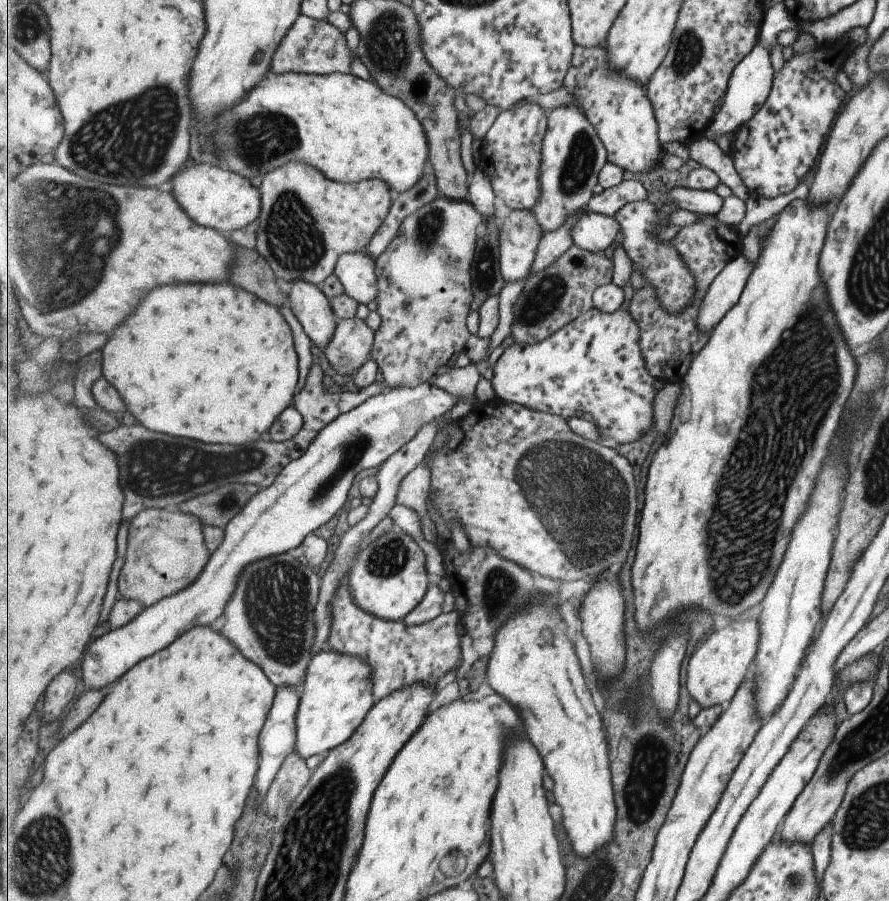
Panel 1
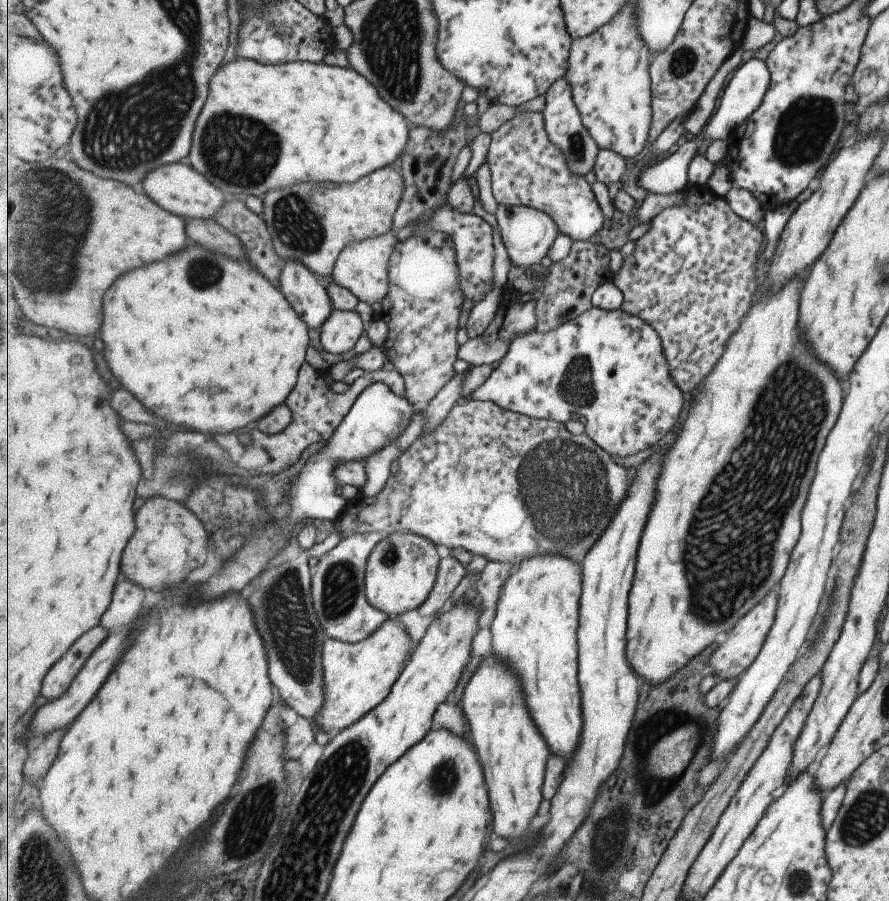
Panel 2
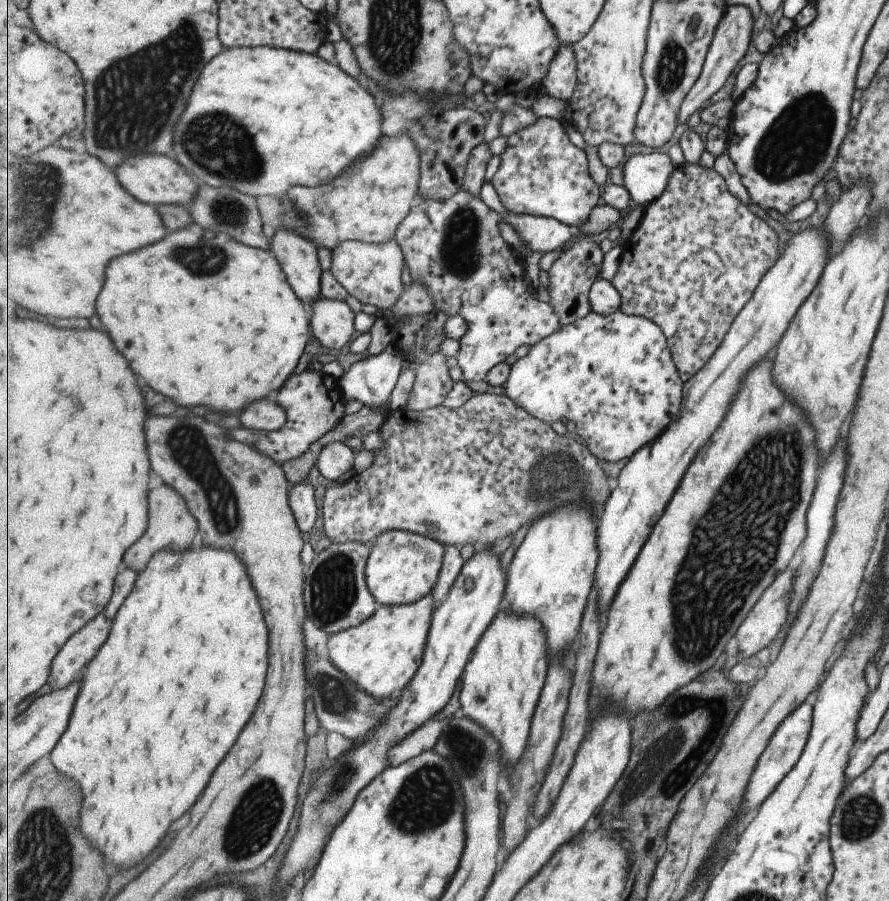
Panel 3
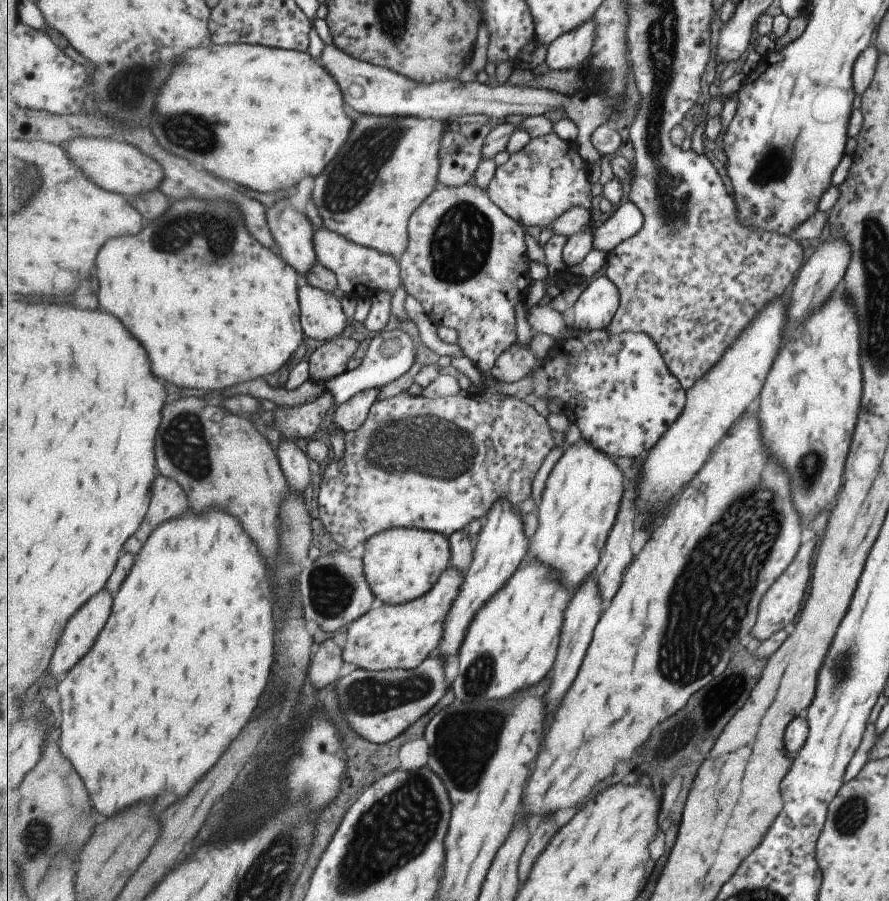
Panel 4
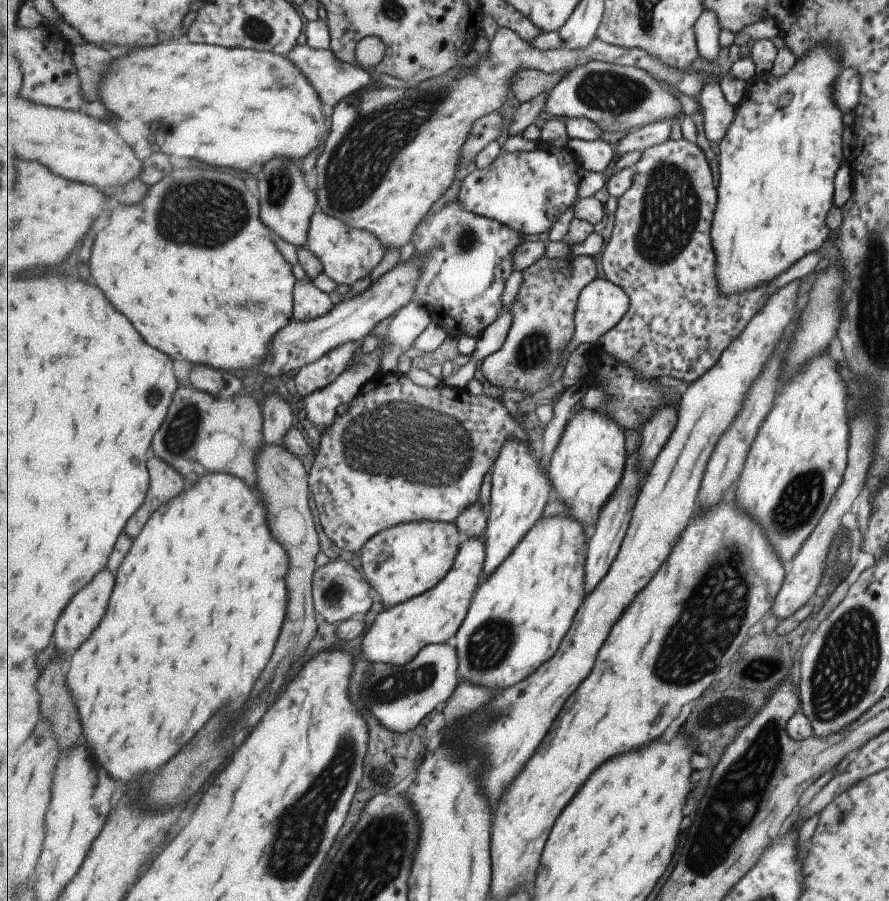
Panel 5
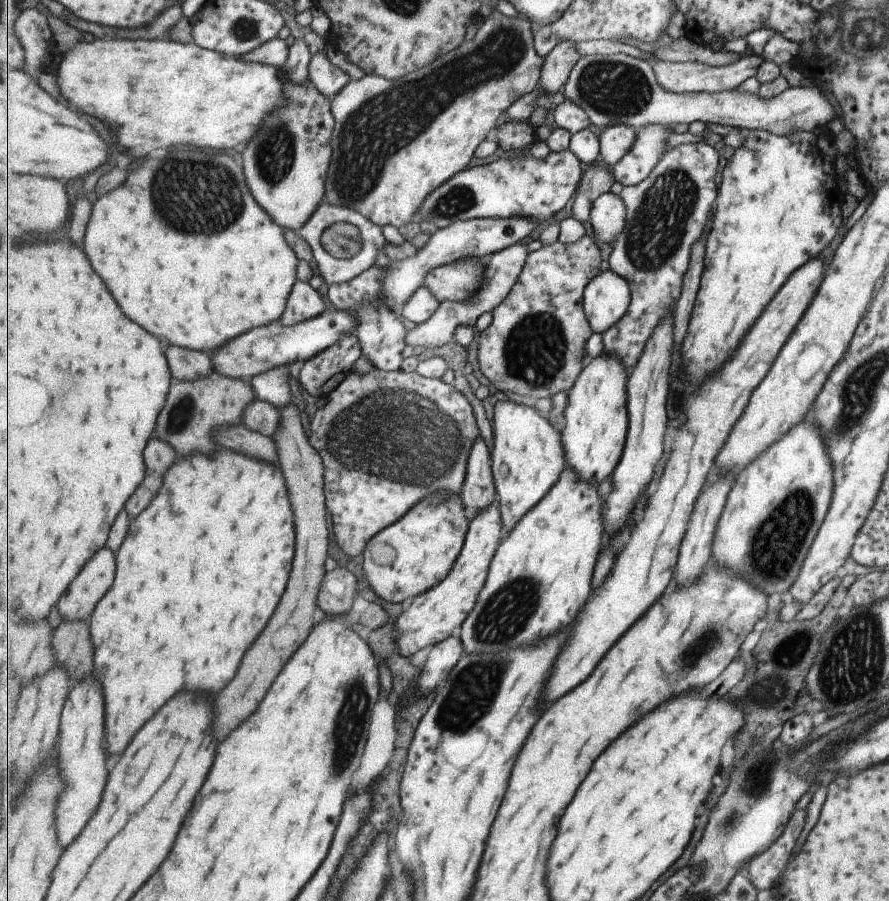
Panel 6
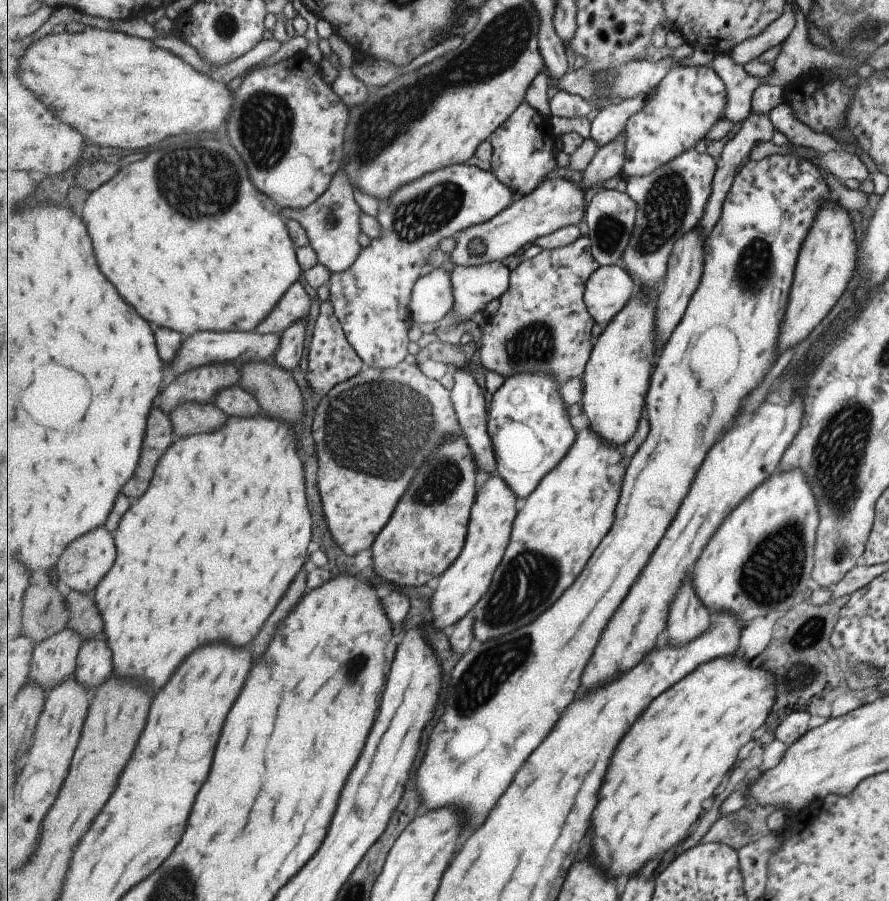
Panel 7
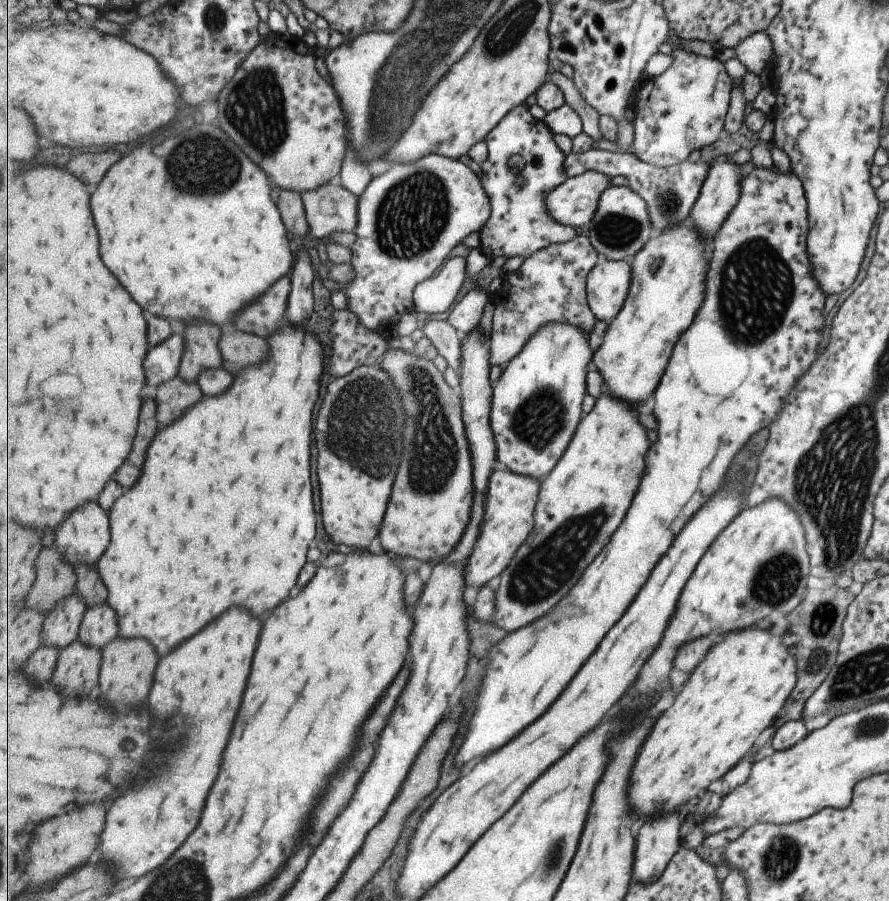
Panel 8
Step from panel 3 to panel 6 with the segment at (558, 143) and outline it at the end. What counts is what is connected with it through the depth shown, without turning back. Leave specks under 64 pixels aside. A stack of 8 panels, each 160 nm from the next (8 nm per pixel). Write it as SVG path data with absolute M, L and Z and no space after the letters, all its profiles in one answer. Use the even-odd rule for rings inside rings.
M570 148L561 152L551 151L551 154L547 154L547 158L543 159L535 158L529 152L522 153L522 155L515 160L497 160L458 172L453 178L435 188L419 207L413 221L417 224L427 222L431 232L434 232L437 229L447 228L457 221L529 215L539 224L544 220L549 220L551 216L556 216L555 214L559 210L563 210L569 204L569 200L576 195L577 189L580 187L579 182L583 178L581 159Z

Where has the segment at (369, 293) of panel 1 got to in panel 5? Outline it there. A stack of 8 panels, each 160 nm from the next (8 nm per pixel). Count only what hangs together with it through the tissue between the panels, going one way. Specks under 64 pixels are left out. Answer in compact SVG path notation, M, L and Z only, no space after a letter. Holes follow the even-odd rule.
M318 209L313 215L308 239L305 244L315 256L323 263L324 272L337 285L355 284L357 280L370 276L381 264L384 257L384 246L380 238L368 230L352 227L348 222L343 222L325 211Z

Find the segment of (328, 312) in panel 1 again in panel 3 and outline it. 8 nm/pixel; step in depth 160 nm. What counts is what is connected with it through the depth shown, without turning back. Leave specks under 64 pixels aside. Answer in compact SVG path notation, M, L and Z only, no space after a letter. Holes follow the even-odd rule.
M279 226L271 251L280 260L288 281L307 306L321 297L323 271L312 240L293 229Z

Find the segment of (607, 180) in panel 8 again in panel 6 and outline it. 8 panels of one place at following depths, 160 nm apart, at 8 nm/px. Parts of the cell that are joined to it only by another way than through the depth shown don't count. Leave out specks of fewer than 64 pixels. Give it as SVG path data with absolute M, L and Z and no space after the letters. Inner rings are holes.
M515 215L509 218L489 217L465 222L457 221L447 228L437 229L431 232L427 244L417 250L414 256L401 261L391 261L381 296L388 307L402 311L404 304L412 298L418 288L421 288L426 274L433 268L469 259L489 259L514 244L526 243L529 240L529 234L537 228L537 224L538 222L532 216Z

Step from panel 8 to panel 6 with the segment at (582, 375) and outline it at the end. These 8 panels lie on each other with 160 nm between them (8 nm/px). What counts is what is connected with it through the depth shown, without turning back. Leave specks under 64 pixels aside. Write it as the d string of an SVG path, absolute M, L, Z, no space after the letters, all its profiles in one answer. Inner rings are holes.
M511 400L499 401L492 418L492 460L497 498L502 504L505 534L509 534L525 514L552 490L568 462L562 431L557 430L558 424L551 424L537 408Z

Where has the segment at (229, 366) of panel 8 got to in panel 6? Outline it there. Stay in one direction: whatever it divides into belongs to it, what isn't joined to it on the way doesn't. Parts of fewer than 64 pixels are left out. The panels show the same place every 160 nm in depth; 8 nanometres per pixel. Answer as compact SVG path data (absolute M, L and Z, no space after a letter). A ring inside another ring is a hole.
M289 403L280 410L280 425L275 434L275 444L279 454L279 464L285 468L285 478L289 480L289 492L293 492L293 508L297 508L297 564L293 564L293 576L289 580L289 592L277 608L277 616L269 622L269 628L257 638L257 644L249 648L241 672L235 680L221 692L221 716L217 716L217 736L227 738L243 720L247 720L265 698L267 690L289 662L289 658L301 648L307 640L311 628L315 626L315 612L322 579L326 574L325 562L329 556L329 522L327 522L327 505L325 484L325 463L319 451L311 444L301 422L301 410L297 404Z

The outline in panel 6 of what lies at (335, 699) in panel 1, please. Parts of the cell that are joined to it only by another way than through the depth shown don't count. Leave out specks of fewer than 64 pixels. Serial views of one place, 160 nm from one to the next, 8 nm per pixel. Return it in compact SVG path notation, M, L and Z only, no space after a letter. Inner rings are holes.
M493 501L487 508L479 511L471 520L464 550L457 559L456 566L447 578L436 587L416 596L408 609L396 620L394 640L401 655L415 654L427 646L434 646L448 639L457 628L468 619L476 607L481 591L488 582L488 574L497 549L505 537L504 520L502 519L502 504Z

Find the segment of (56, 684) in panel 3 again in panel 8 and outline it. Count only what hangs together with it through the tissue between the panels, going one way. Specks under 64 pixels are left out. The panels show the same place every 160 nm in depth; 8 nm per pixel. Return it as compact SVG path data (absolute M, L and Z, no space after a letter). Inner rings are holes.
M87 502L70 514L54 532L55 544L74 566L79 561L98 564L111 542L109 516L97 502Z

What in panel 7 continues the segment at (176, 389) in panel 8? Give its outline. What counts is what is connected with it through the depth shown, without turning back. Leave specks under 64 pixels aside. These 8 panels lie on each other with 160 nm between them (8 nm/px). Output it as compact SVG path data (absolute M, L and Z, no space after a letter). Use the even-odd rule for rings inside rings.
M181 404L171 412L173 430L177 436L189 436L197 432L211 432L223 426L225 412L215 404Z

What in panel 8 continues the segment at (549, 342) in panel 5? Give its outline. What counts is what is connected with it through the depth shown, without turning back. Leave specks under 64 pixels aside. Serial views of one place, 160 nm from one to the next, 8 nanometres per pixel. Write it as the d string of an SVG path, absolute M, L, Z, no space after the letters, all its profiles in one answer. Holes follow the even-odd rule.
M588 236L548 246L536 252L512 274L503 276L501 291L496 296L491 336L492 364L505 368L528 343L529 339L551 321L571 323L590 335L598 318L588 297L588 276L601 258Z

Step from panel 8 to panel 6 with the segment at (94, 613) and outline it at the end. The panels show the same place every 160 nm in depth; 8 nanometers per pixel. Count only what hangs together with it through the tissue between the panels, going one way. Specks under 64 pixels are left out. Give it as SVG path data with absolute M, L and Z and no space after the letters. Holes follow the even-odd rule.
M87 676L83 682L77 681L70 690L62 712L61 722L61 762L65 764L65 780L69 784L65 796L61 798L61 812L57 816L57 828L61 832L61 844L69 846L85 828L89 818L95 814L103 788L107 784L107 758L105 758L105 698L103 688L95 676Z

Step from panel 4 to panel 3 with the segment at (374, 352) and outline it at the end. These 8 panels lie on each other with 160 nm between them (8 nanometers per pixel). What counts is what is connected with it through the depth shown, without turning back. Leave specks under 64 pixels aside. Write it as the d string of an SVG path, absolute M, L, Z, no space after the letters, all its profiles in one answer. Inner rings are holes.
M389 344L383 352L369 355L353 363L339 378L343 389L344 402L359 400L364 402L364 406L370 406L372 409L380 409L387 403L391 403L397 377L403 373L403 362L404 354L395 345Z

